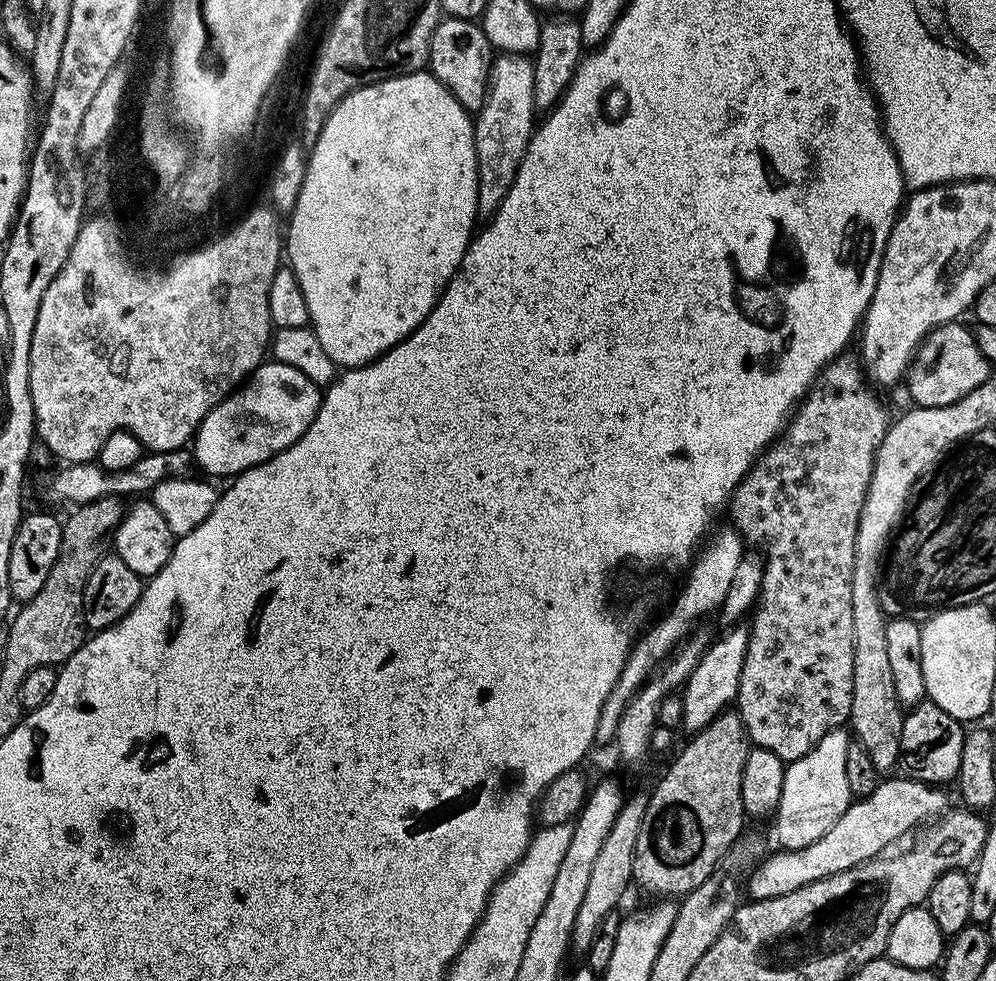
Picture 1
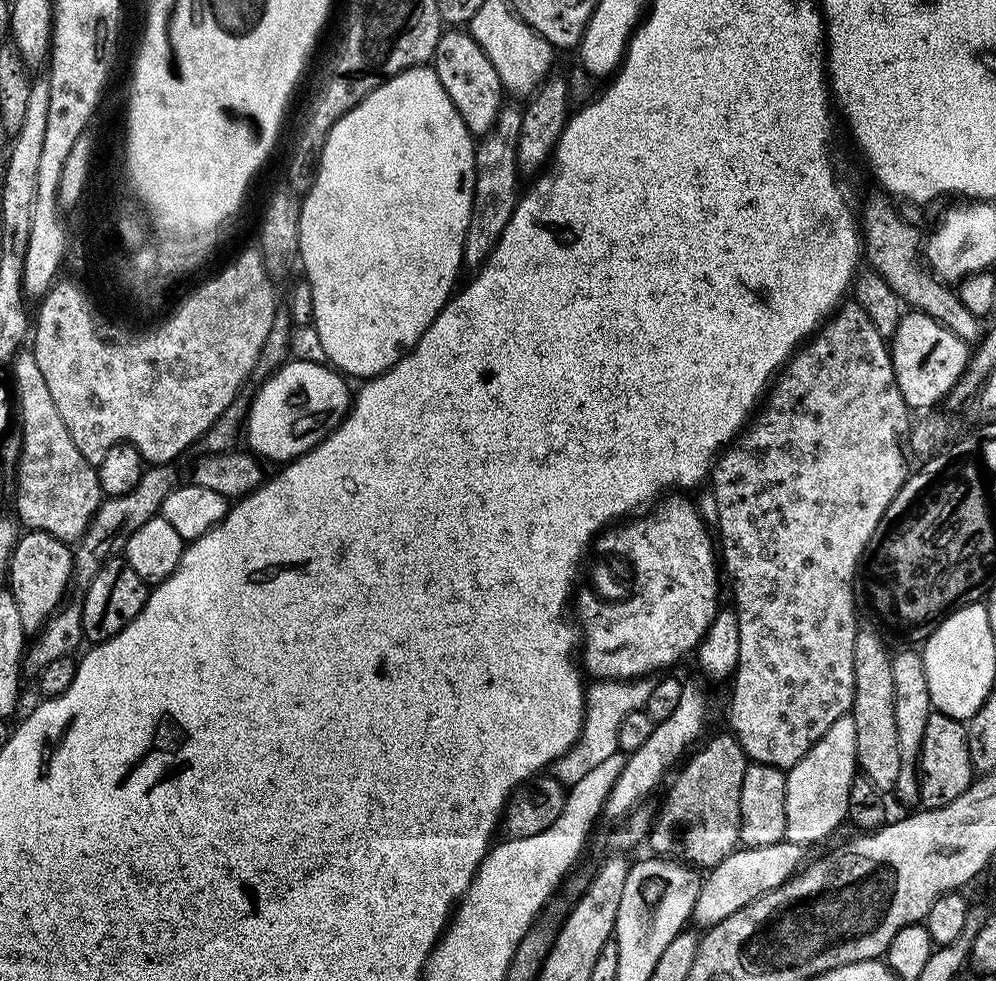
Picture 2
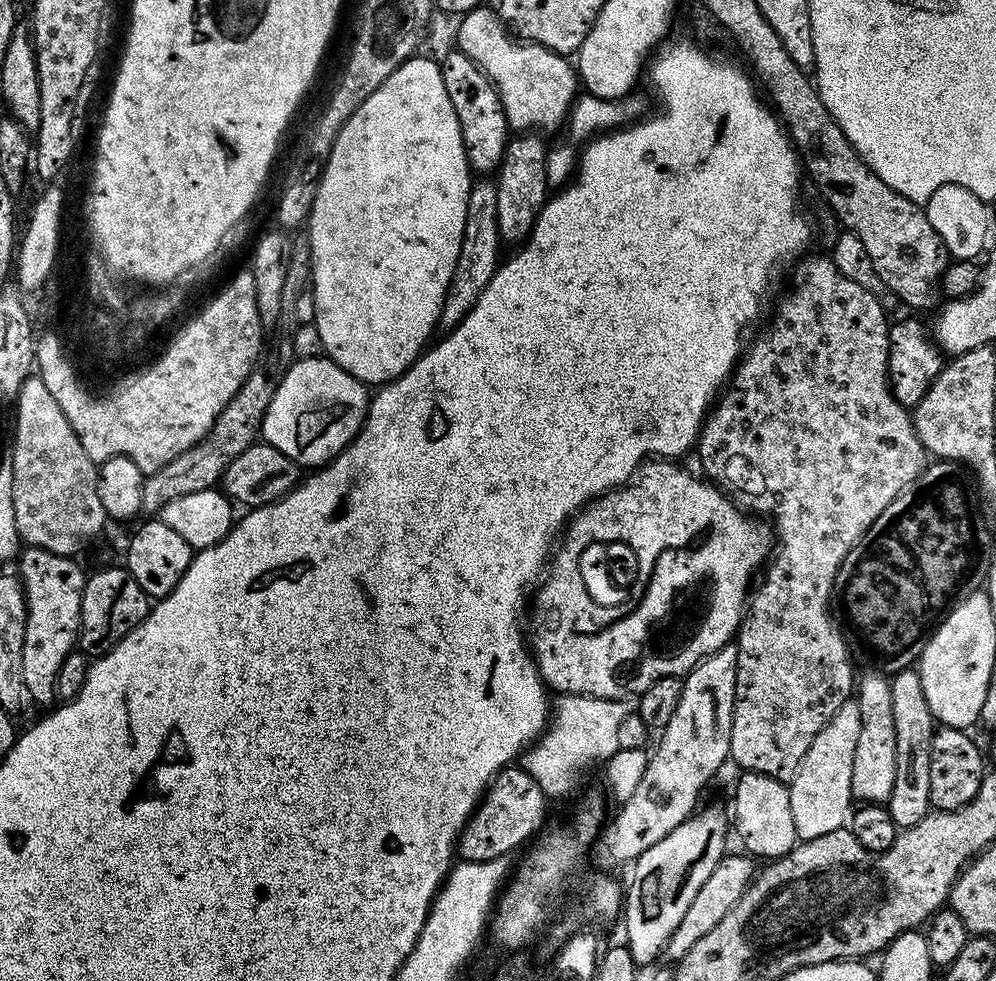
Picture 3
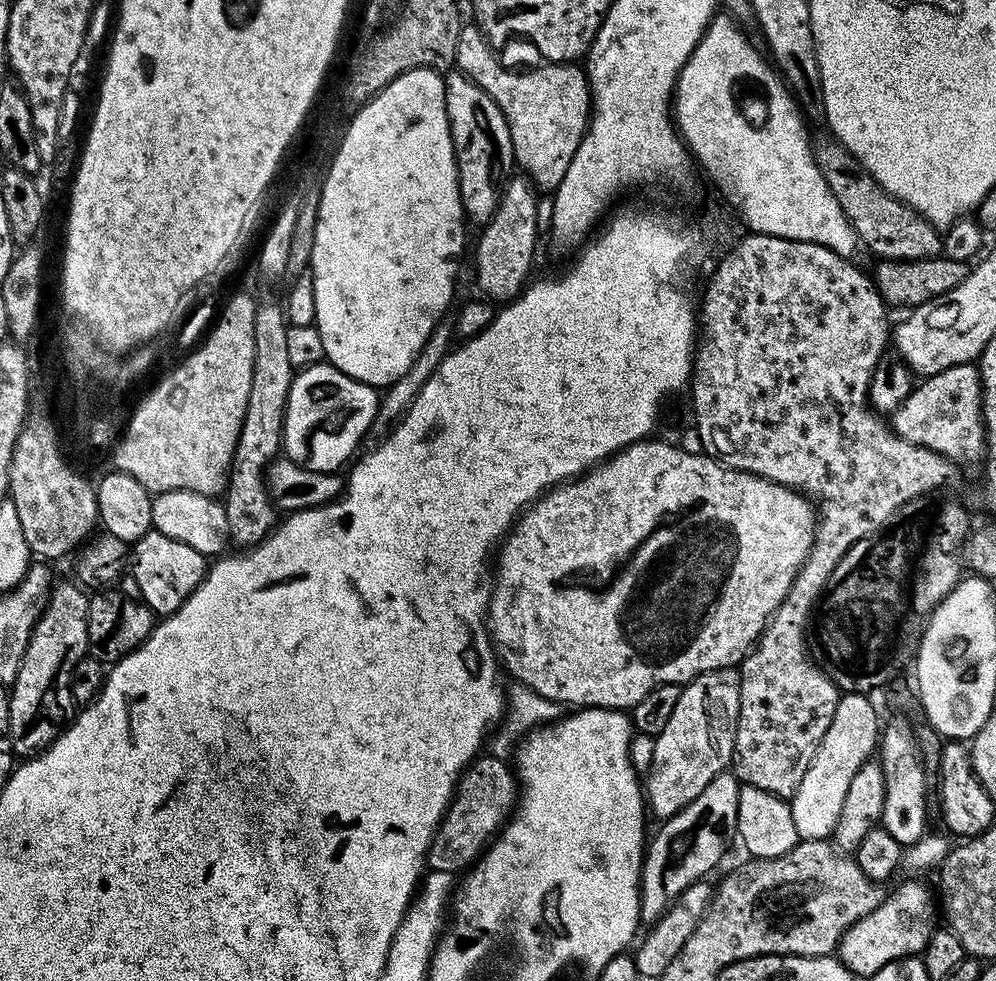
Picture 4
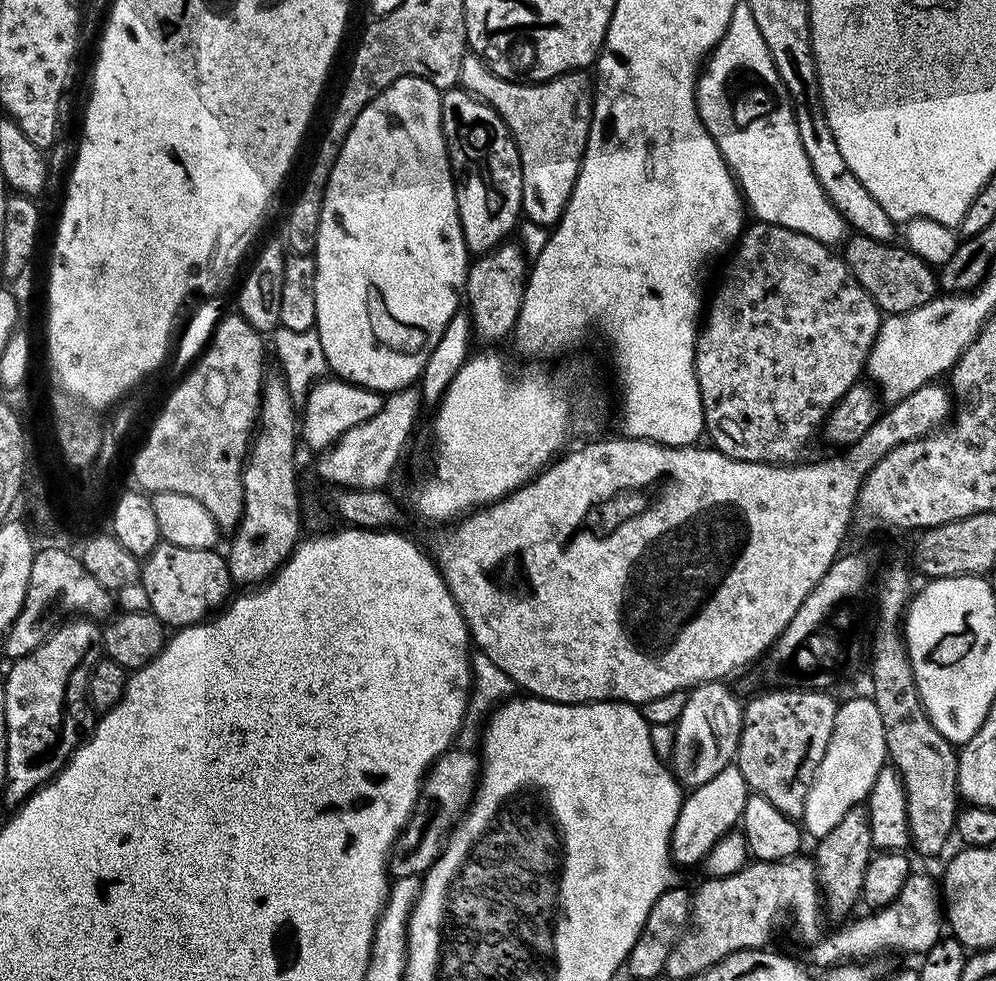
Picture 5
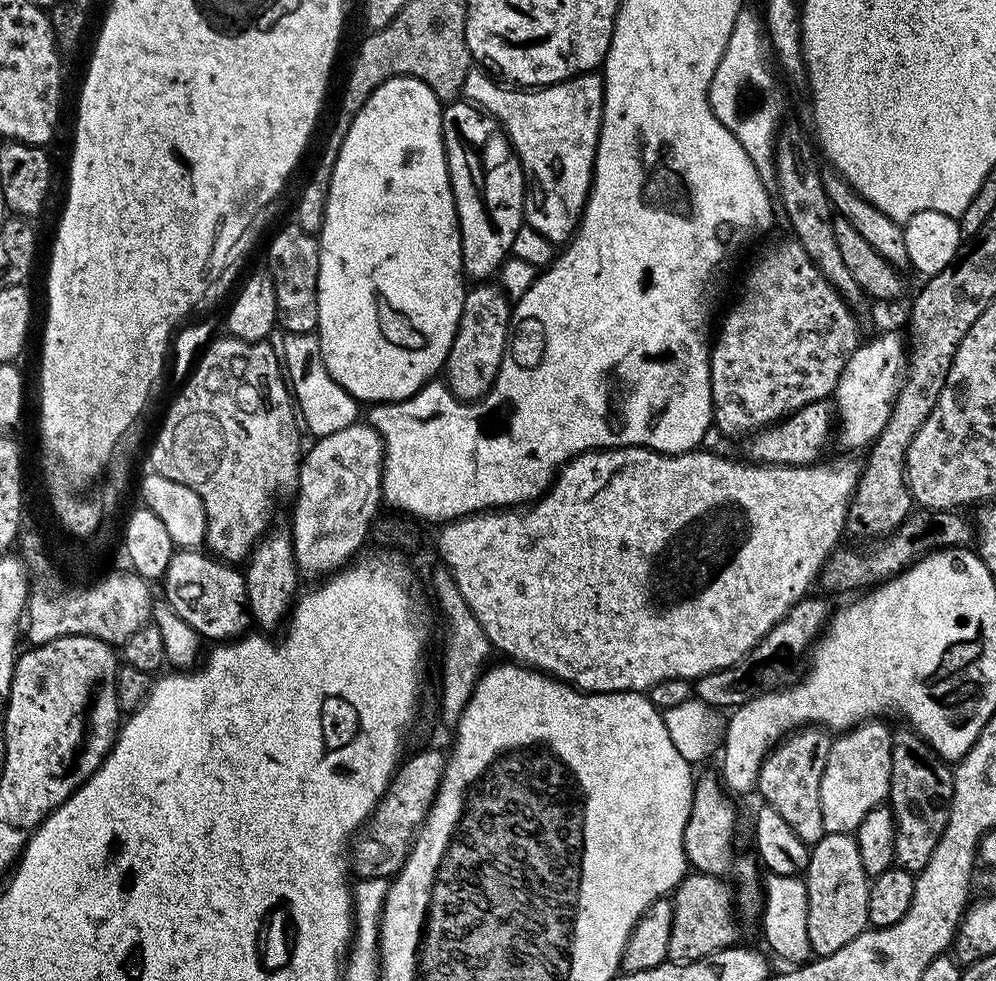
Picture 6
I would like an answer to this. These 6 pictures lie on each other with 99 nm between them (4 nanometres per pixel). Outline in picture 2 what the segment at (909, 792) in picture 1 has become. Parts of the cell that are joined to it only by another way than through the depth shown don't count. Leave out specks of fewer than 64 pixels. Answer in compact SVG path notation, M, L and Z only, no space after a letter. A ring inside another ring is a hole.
M786 838L761 848L736 848L717 865L707 869L706 875L700 881L691 923L697 924L695 927L700 930L712 928L718 922L730 918L730 914L742 910L742 906L754 902L754 898L782 886L800 871L806 860L804 852L805 845L795 844Z

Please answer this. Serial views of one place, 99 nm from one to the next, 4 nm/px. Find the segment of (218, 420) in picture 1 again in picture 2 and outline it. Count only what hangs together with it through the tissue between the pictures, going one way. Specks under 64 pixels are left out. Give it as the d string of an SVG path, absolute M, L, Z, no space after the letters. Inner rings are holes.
M295 358L289 359L288 363L284 364L278 371L276 371L276 373L274 373L274 375L269 376L267 380L263 381L263 383L261 383L259 385L260 389L257 390L256 397L253 398L252 404L251 404L251 400L250 400L250 407L247 409L247 412L246 412L246 440L247 440L247 436L248 436L248 444L249 444L249 445L247 444L247 447L249 449L251 449L251 451L253 453L255 453L255 455L263 458L265 461L280 460L279 462L287 462L295 457L301 456L302 454L306 454L307 452L309 452L309 450L312 449L313 446L315 446L315 444L319 444L320 441L323 440L324 437L327 436L329 432L333 432L334 429L337 428L337 426L339 426L339 424L344 421L344 415L346 415L348 413L348 410L350 407L350 388L349 388L349 392L348 392L348 384L347 383L349 384L349 381L347 379L345 379L345 377L343 375L341 375L341 373L339 371L337 371L337 369L329 366L327 363L315 364L314 362L306 362L305 360L298 360Z

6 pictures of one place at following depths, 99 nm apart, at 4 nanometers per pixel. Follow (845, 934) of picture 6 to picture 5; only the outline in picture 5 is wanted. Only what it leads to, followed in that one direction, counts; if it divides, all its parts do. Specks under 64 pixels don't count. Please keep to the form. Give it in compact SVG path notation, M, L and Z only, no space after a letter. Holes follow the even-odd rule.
M857 806L850 809L846 818L842 818L842 822L838 822L838 826L830 830L830 834L819 837L817 844L820 845L816 848L814 863L820 881L823 907L829 917L844 916L856 903L861 903L862 878L874 855L867 807Z

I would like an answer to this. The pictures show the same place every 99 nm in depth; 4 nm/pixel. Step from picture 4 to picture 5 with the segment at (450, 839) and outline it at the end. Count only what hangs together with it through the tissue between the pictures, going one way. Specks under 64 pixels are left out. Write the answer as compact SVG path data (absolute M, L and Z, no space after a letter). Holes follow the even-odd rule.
M455 747L449 748L432 763L420 786L416 809L388 854L388 871L393 877L423 877L428 867L439 858L444 843L448 841L449 832L455 828L461 815L468 811L472 797L476 795L481 767L481 757L475 751L467 752Z

